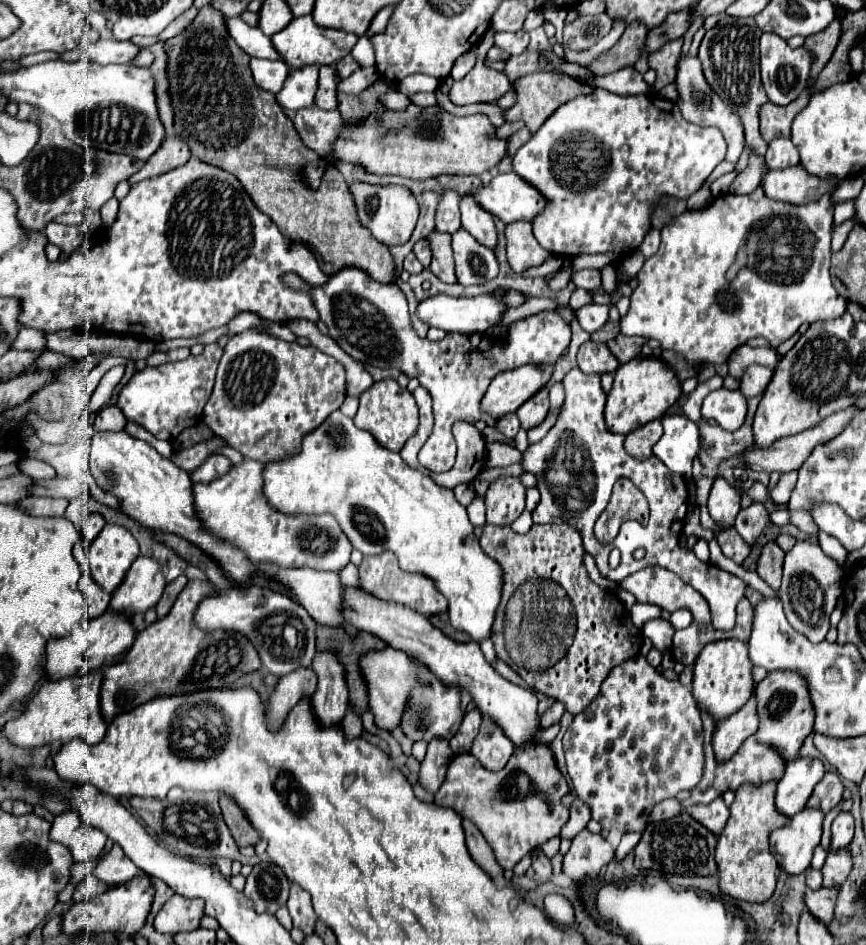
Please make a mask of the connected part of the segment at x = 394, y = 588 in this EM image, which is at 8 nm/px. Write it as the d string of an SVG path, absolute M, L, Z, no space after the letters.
M385 550L385 554L377 554L377 556L365 556L363 562L359 564L359 582L363 590L369 590L369 594L375 594L381 600L399 602L423 616L431 616L447 610L447 602L443 594L437 590L437 586L433 586L433 580L425 578L425 574L409 574L401 570L391 550Z

